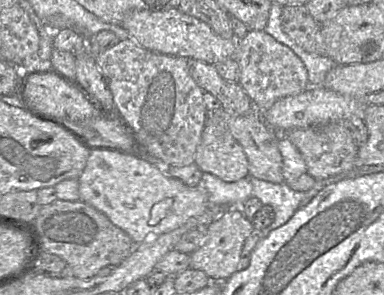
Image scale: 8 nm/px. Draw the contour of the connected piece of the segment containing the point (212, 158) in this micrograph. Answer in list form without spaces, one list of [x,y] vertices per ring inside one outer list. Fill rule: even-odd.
[[[206,115],[194,164],[202,172],[210,173],[225,182],[236,182],[249,176],[246,154],[221,117]]]

